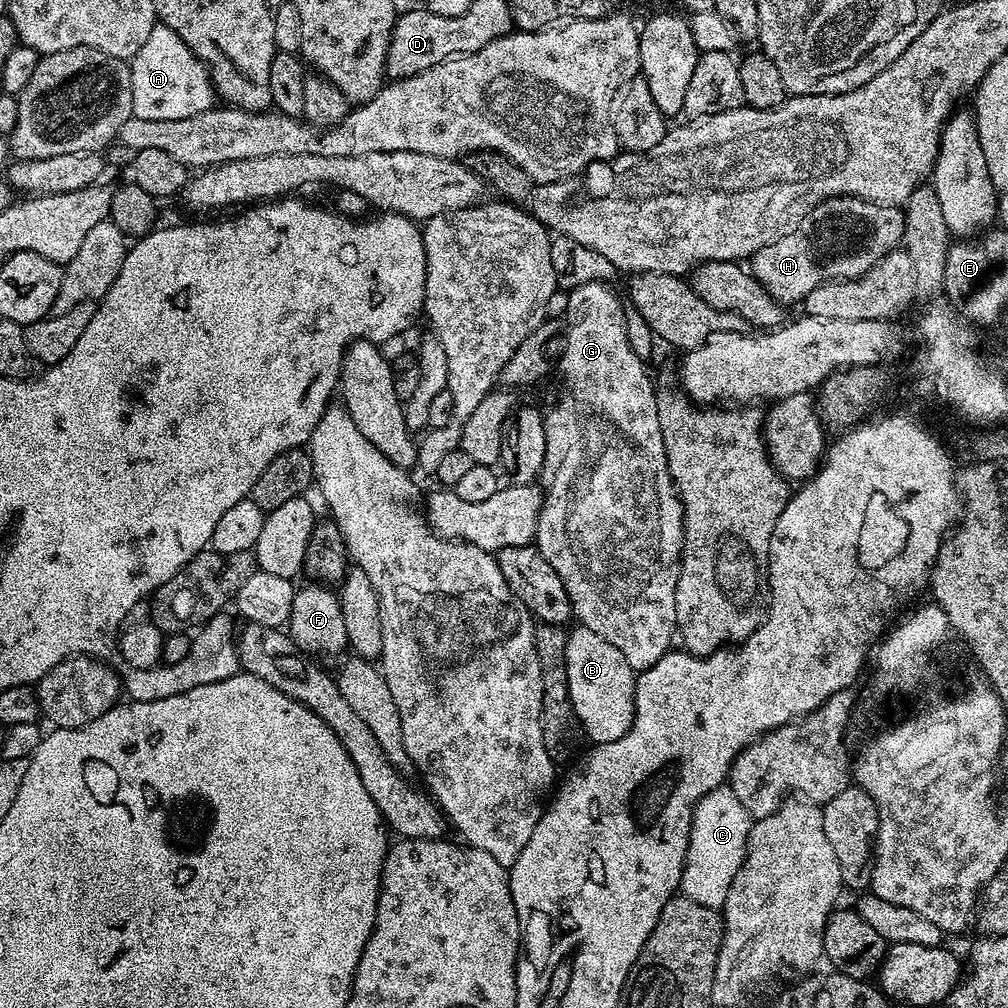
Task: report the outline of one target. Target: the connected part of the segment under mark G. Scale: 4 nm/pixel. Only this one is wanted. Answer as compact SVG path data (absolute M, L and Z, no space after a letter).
M595 280L571 289L568 296L569 328L562 332L564 345L560 348L560 380L564 389L560 397L544 412L546 426L546 458L538 477L542 489L544 505L540 508L540 516L536 520L536 538L534 546L554 566L558 578L566 586L566 594L572 603L573 617L583 627L594 630L594 634L602 634L606 642L618 646L631 666L632 671L639 674L654 666L658 658L662 658L673 647L677 635L676 611L674 610L674 594L678 590L680 577L680 559L684 553L684 505L680 503L680 495L676 493L676 483L672 481L670 466L666 460L666 446L662 438L662 426L658 426L658 406L656 405L656 384L648 377L645 361L634 354L630 346L630 338L626 334L625 305L620 304L616 292L607 283Z

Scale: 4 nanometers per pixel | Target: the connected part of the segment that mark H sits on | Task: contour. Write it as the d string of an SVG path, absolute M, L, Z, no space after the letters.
M831 196L811 208L799 224L784 236L778 237L772 244L767 244L750 258L750 271L762 287L772 295L779 304L799 305L818 286L829 280L857 280L888 252L897 251L904 239L904 213L891 204L874 204L857 196Z

